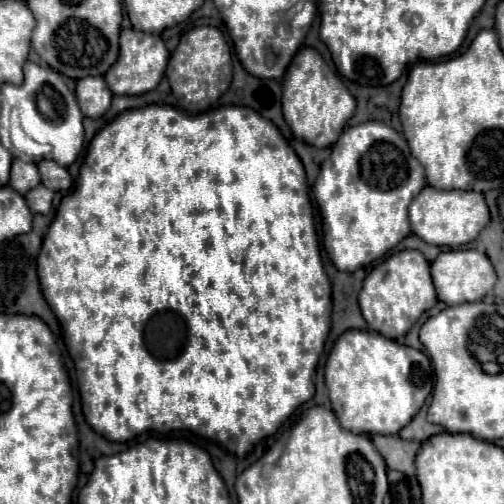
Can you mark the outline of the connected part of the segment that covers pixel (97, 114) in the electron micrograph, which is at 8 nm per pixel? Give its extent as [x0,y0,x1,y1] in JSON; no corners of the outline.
[75,76,113,118]

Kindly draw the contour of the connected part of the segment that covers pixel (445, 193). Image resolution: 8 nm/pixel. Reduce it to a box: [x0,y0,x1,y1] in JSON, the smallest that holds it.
[409,186,491,248]

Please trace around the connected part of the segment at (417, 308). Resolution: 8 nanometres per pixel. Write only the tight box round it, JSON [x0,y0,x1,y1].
[359,250,437,340]

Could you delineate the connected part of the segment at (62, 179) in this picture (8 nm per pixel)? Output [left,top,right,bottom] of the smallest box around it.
[37,160,73,192]

